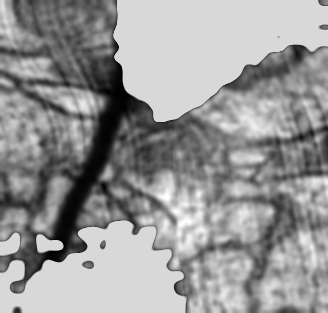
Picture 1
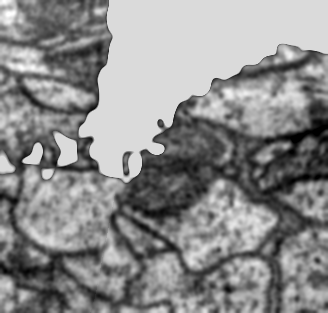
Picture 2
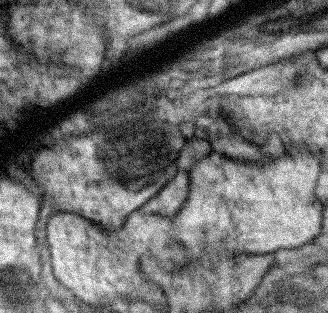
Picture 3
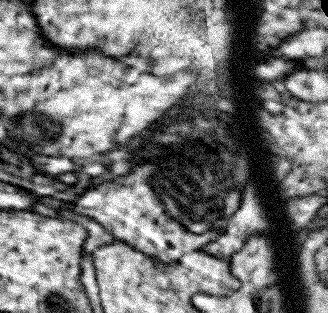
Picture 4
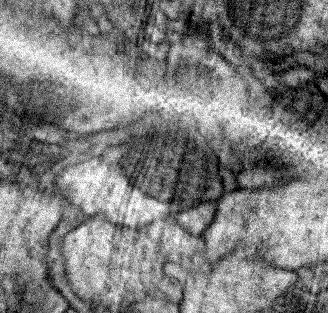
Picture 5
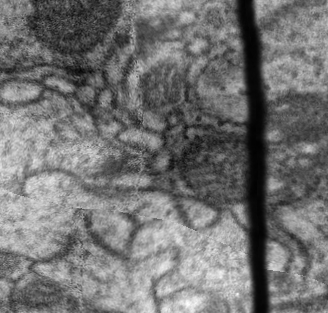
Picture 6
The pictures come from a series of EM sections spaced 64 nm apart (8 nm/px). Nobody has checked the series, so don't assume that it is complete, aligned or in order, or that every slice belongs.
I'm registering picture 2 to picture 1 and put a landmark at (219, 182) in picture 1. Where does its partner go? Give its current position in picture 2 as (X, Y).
(230, 186)

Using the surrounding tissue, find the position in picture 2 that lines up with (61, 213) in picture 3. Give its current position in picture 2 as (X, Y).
(252, 254)

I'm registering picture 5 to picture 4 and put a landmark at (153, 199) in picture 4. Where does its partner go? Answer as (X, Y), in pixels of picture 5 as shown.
(120, 175)

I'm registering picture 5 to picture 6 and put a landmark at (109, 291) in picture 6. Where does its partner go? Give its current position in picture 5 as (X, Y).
(224, 295)

